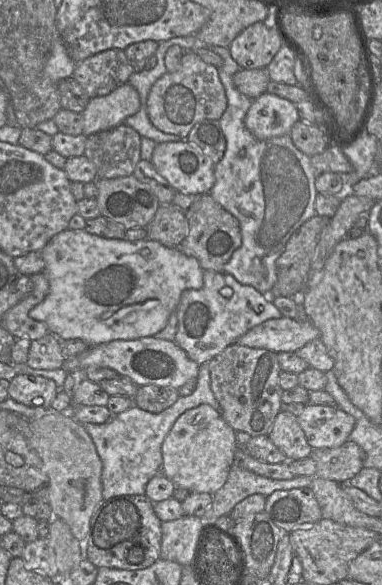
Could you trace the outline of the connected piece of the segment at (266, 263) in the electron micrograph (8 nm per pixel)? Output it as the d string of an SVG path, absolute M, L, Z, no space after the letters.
M195 35L158 42L156 66L151 70L134 72L129 77L127 84L139 93L141 107L124 121L125 125L136 130L141 137L150 138L156 143L186 140L160 131L151 123L147 114L150 89L167 72L165 54L173 45L180 46L185 52L190 52L192 48L206 48L222 58L222 65L217 69L227 97L227 107L219 124L226 139L226 150L223 158L214 165L215 183L209 194L238 219L241 230L241 245L222 271L232 275L239 283L252 286L270 297L270 290L277 280L277 259L293 233L316 214L315 178L318 174L312 167L310 157L296 148L289 135L258 140L251 134L245 127L244 118L253 100L238 91L233 83L233 75L241 69L240 66L232 58L228 47L208 45Z

